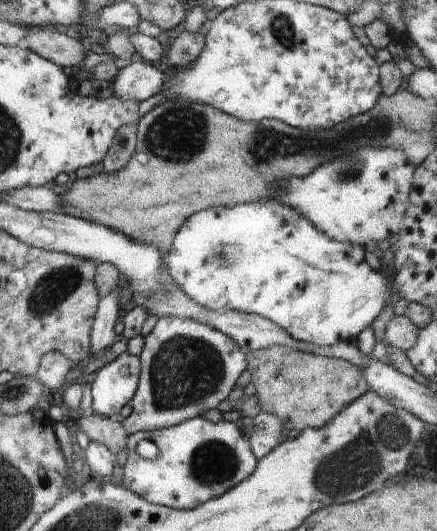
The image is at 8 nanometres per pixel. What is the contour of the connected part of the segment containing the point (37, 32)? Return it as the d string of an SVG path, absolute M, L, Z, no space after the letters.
M30 28L30 33L18 42L18 46L63 68L83 65L87 53L80 39L41 28Z

